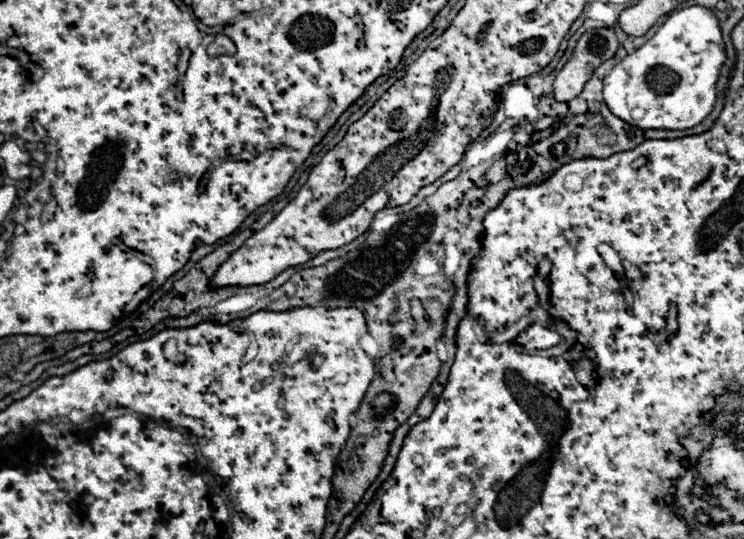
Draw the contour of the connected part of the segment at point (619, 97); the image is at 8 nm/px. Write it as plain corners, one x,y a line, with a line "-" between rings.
692,5
668,15
666,23
640,49
628,53
604,79
604,101
608,109
638,129
692,129
702,123
716,103
716,81
726,61
720,19
710,7

